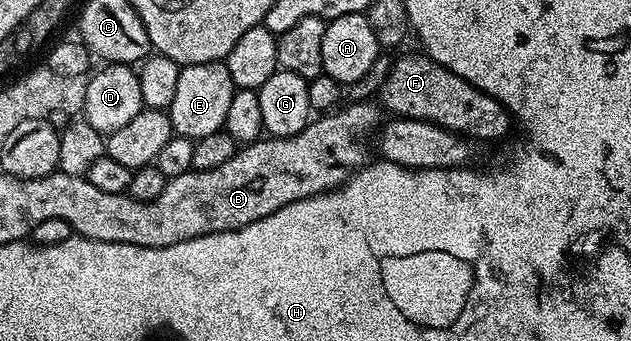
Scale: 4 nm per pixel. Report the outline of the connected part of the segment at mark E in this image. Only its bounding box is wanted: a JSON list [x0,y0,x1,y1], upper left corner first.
[168,60,235,141]

